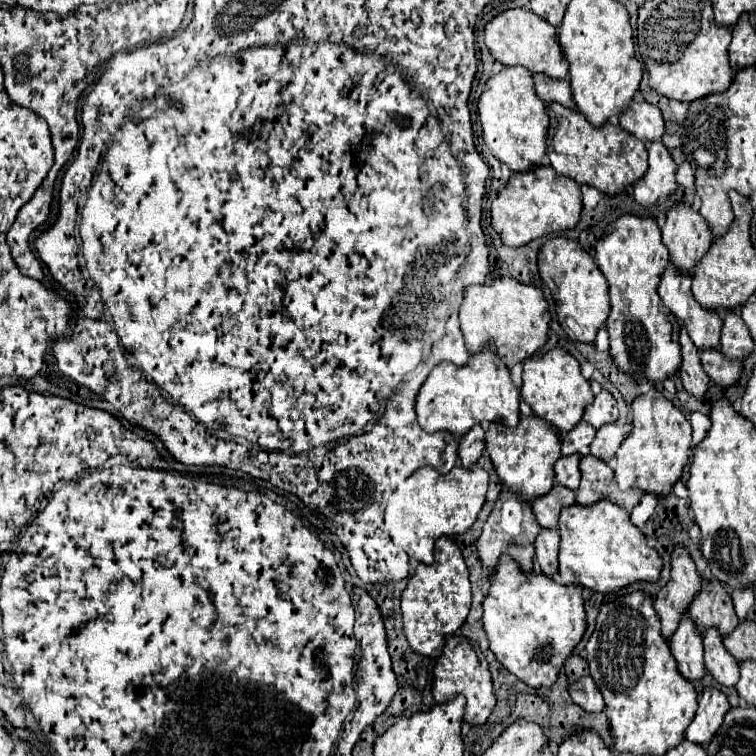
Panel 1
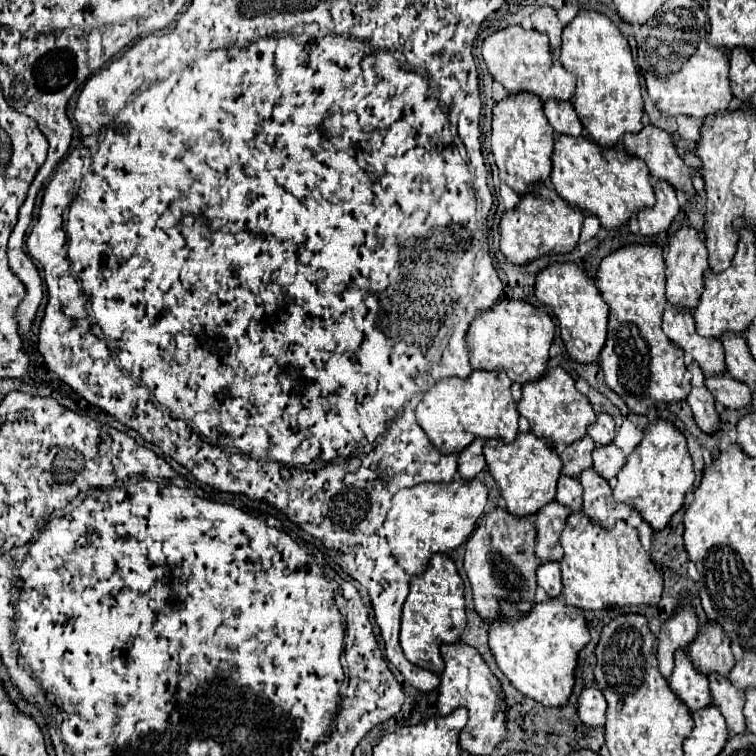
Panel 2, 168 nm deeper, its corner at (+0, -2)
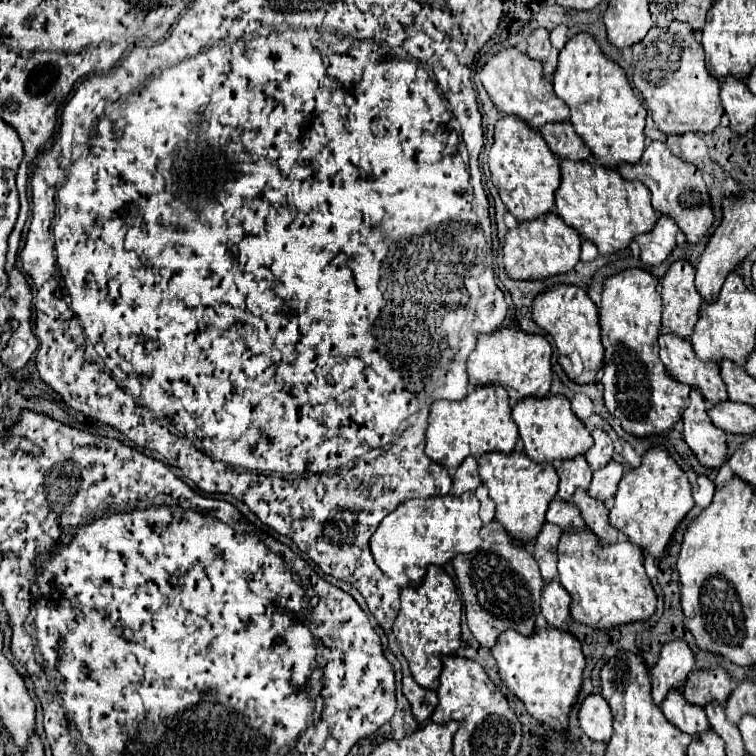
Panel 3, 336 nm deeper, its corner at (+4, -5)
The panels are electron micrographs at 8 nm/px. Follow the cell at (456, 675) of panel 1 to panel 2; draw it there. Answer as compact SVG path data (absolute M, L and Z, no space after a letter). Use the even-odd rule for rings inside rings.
M447 643L441 645L441 657L445 661L445 669L441 673L441 683L437 687L439 699L437 709L441 715L449 715L455 707L467 707L469 709L469 723L463 727L459 735L461 749L465 749L471 755L489 755L493 747L505 739L505 723L503 723L503 691L499 687L497 677L491 673L487 663L481 659L479 651L475 647L469 647L465 643Z

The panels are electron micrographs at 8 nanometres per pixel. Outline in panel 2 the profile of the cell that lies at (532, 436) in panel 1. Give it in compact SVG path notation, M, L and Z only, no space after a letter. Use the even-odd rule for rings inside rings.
M519 433L513 443L501 443L499 439L487 439L483 447L483 455L487 459L489 473L493 475L501 497L507 503L507 511L525 517L537 513L543 505L555 499L557 479L561 475L561 459L557 451L553 451L551 443L543 437L529 433Z

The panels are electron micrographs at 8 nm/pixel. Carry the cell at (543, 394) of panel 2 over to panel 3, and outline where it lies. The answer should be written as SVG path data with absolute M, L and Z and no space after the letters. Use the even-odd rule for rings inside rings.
M565 396L523 398L513 406L511 418L519 426L519 436L525 444L525 454L533 462L571 460L575 456L585 454L593 446L591 434L585 430L583 422L571 412L571 402Z

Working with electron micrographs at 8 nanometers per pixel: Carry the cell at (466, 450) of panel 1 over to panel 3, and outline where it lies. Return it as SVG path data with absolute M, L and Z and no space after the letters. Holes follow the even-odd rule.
M467 458L467 462L463 462L463 466L459 466L453 472L451 494L461 496L463 492L475 492L479 484L481 484L481 480L479 480L479 474L477 474L477 460Z

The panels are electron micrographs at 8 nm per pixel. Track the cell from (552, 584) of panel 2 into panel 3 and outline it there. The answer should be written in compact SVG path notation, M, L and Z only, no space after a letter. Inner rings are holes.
M559 582L545 584L541 598L541 614L551 628L565 628L565 620L569 618L569 606L571 596L567 594L567 590L563 590L563 586L559 586Z

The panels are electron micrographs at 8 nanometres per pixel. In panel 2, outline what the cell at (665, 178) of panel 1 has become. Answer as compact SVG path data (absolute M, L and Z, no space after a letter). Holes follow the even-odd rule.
M659 179L655 185L655 205L645 207L637 213L639 225L641 225L641 235L657 235L661 231L667 231L675 215L679 213L679 201L675 195L675 187L663 179Z

